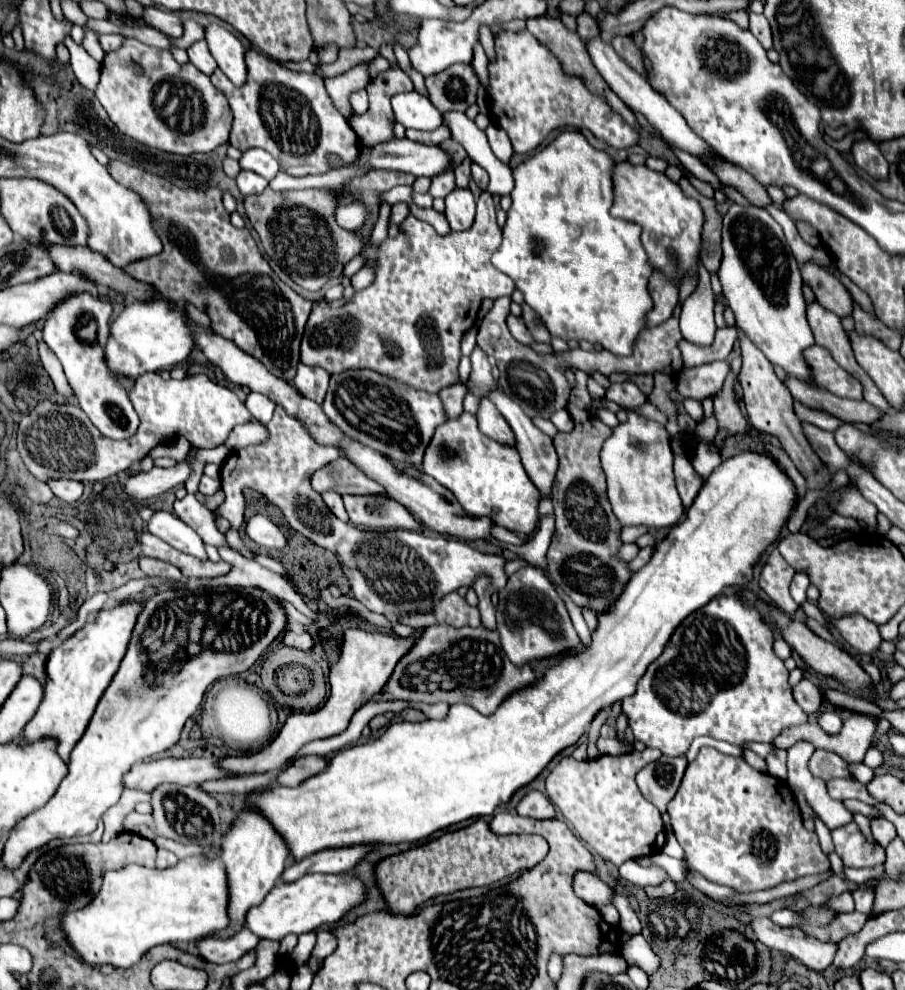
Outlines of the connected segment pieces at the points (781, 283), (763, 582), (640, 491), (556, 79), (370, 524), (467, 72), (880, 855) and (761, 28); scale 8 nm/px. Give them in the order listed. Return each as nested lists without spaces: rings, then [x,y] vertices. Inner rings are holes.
[[[732,205],[728,209],[728,213],[724,215],[724,227],[722,227],[722,265],[720,265],[718,277],[724,289],[724,299],[736,317],[736,327],[742,329],[744,335],[758,349],[762,349],[762,353],[774,365],[780,365],[788,375],[812,381],[808,365],[804,363],[804,359],[800,359],[802,351],[814,345],[814,337],[806,321],[806,303],[802,297],[800,269],[794,255],[790,253],[790,247],[786,245],[782,227],[764,209],[742,207],[742,205]]]
[[[770,553],[766,565],[760,573],[760,589],[770,597],[770,601],[786,615],[794,615],[798,605],[790,597],[790,581],[794,577],[794,569],[784,561],[780,553]]]
[[[628,413],[628,421],[620,423],[612,437],[604,441],[602,469],[608,477],[608,501],[622,527],[644,525],[648,529],[672,527],[684,515],[680,495],[672,473],[672,449],[664,425]]]
[[[522,29],[518,33],[500,31],[494,35],[494,51],[496,59],[488,61],[488,105],[492,123],[508,133],[516,153],[534,151],[554,129],[560,127],[586,127],[596,139],[608,143],[614,149],[626,149],[640,143],[640,131],[636,127],[630,127],[616,111],[612,111],[602,95],[590,93],[580,77],[566,75],[560,61],[528,29]]]
[[[342,495],[342,499],[350,515],[350,521],[360,529],[370,531],[420,529],[414,515],[396,501],[384,501],[384,497],[356,497],[356,495]]]
[[[452,65],[438,75],[424,79],[428,99],[440,111],[460,111],[464,113],[474,101],[478,91],[478,79],[472,65]]]
[[[854,821],[832,831],[832,841],[838,857],[846,867],[860,869],[860,867],[876,867],[878,863],[884,863],[884,849],[880,845],[868,843]]]
[[[750,13],[750,31],[752,31],[752,35],[760,41],[760,45],[762,45],[766,51],[772,49],[772,33],[770,33],[768,19],[766,19],[764,15]]]

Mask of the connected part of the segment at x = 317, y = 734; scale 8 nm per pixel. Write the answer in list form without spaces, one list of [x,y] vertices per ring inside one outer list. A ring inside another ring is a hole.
[[[348,629],[344,633],[340,659],[336,661],[336,665],[330,667],[328,679],[330,679],[332,695],[328,697],[324,707],[320,707],[318,711],[312,711],[312,713],[290,715],[286,719],[284,727],[280,729],[278,737],[266,749],[262,749],[254,755],[248,755],[248,757],[226,757],[226,759],[222,759],[224,769],[228,769],[232,773],[240,773],[240,775],[264,773],[264,771],[270,771],[270,769],[278,769],[288,759],[292,759],[302,745],[306,745],[314,739],[326,739],[326,737],[340,735],[342,731],[346,731],[352,715],[368,701],[368,697],[372,693],[378,693],[384,687],[384,681],[388,681],[388,677],[392,675],[392,669],[396,667],[400,657],[404,657],[412,649],[412,645],[420,639],[422,631],[424,629],[416,629],[410,637],[402,639],[402,637],[384,635],[384,633]]]

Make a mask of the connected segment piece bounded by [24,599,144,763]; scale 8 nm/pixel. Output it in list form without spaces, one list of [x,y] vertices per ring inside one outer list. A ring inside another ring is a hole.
[[[144,599],[132,603],[120,603],[118,607],[98,611],[100,617],[86,623],[80,631],[76,631],[70,639],[66,639],[50,653],[46,663],[48,679],[44,685],[44,701],[40,703],[38,711],[24,729],[24,737],[28,743],[38,741],[40,737],[46,735],[56,737],[58,753],[68,763],[74,745],[84,735],[100,697],[104,695],[106,687],[110,685],[112,677],[120,667],[120,661],[126,655],[142,605]]]

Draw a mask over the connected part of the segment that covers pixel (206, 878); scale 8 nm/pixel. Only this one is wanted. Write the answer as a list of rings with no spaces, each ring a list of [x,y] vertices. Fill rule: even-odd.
[[[188,857],[170,869],[148,869],[140,865],[128,865],[120,871],[106,873],[104,885],[94,897],[92,905],[86,905],[76,913],[66,913],[62,917],[62,925],[70,945],[84,957],[84,961],[88,961],[88,965],[110,963],[116,967],[132,967],[148,949],[156,945],[194,941],[226,929],[230,925],[228,899],[228,877],[224,863],[218,857]]]

